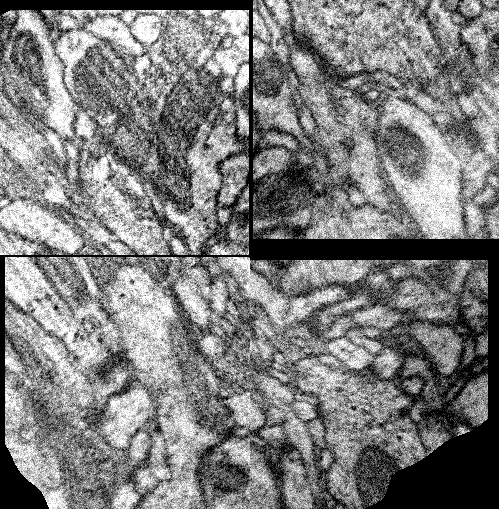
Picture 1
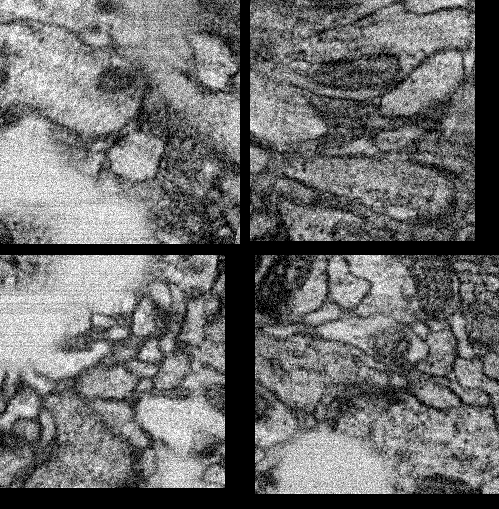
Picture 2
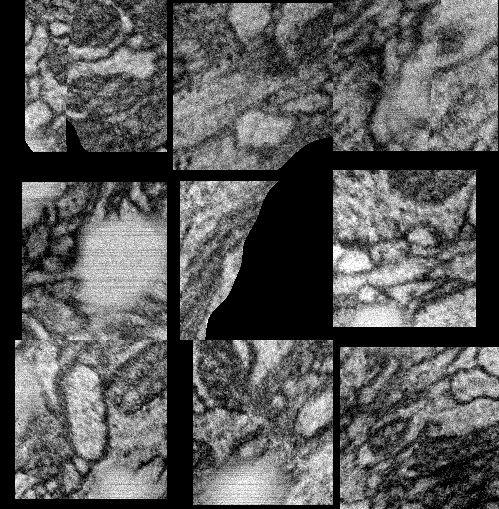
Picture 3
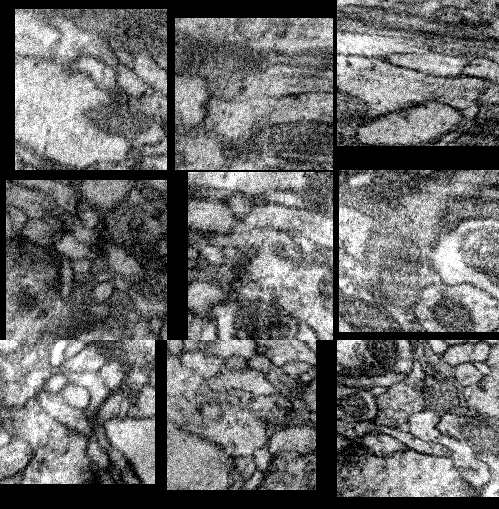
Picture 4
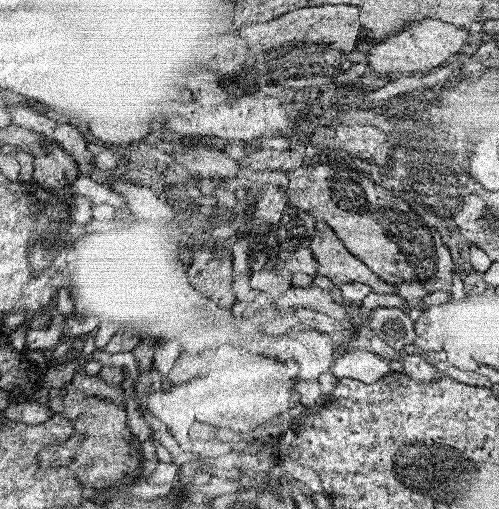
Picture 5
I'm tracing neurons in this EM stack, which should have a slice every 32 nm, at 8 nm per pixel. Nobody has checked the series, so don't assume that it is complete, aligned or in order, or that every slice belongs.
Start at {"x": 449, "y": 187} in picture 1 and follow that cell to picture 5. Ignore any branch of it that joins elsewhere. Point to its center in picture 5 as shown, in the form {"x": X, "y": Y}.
{"x": 225, "y": 388}

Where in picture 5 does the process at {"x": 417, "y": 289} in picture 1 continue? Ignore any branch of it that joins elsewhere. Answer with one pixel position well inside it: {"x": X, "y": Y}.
{"x": 111, "y": 374}

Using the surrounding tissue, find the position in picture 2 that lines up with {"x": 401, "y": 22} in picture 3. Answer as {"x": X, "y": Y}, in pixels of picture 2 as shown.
{"x": 214, "y": 462}

